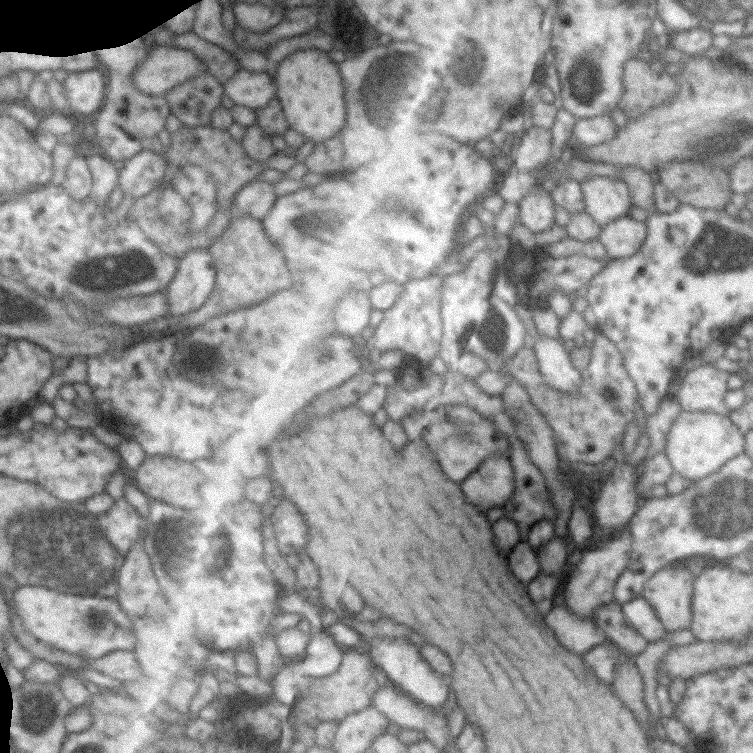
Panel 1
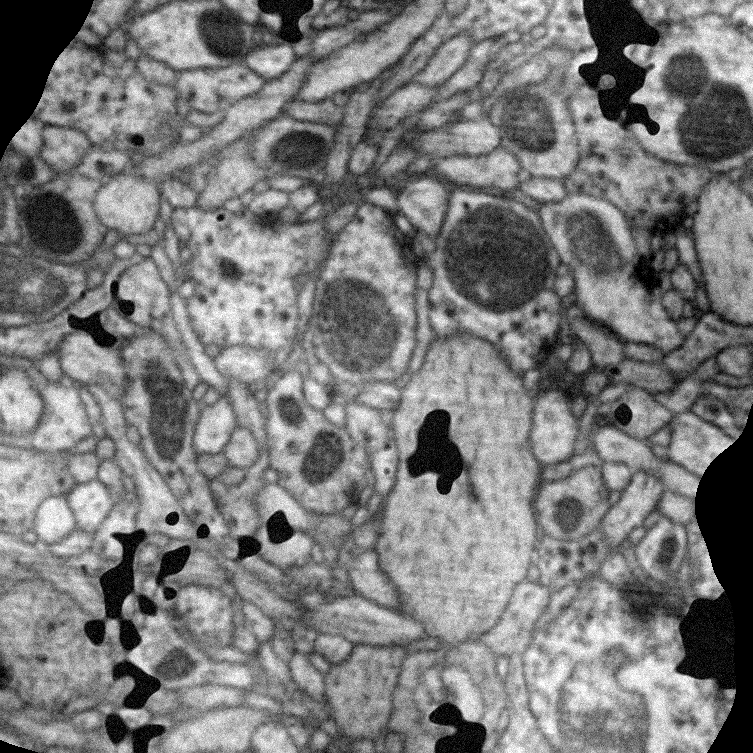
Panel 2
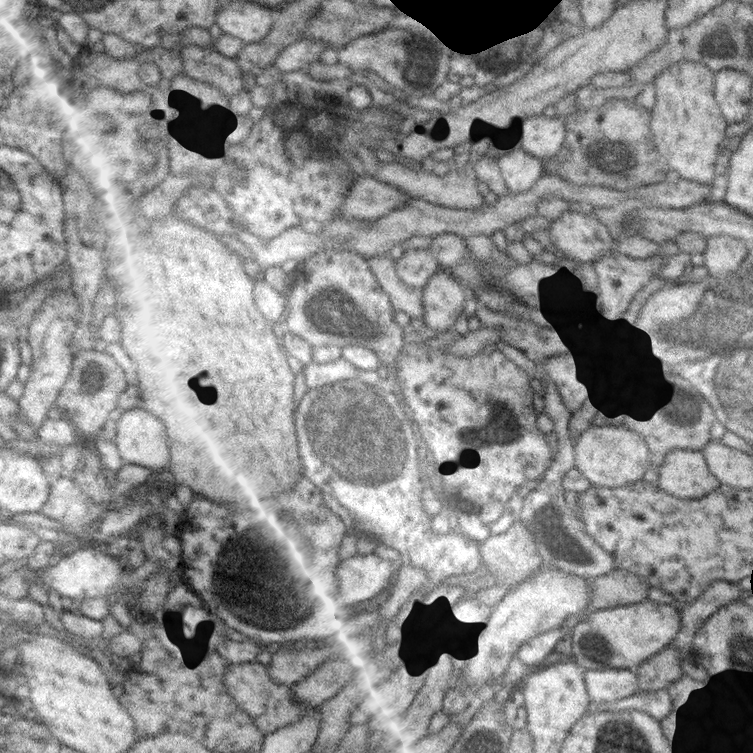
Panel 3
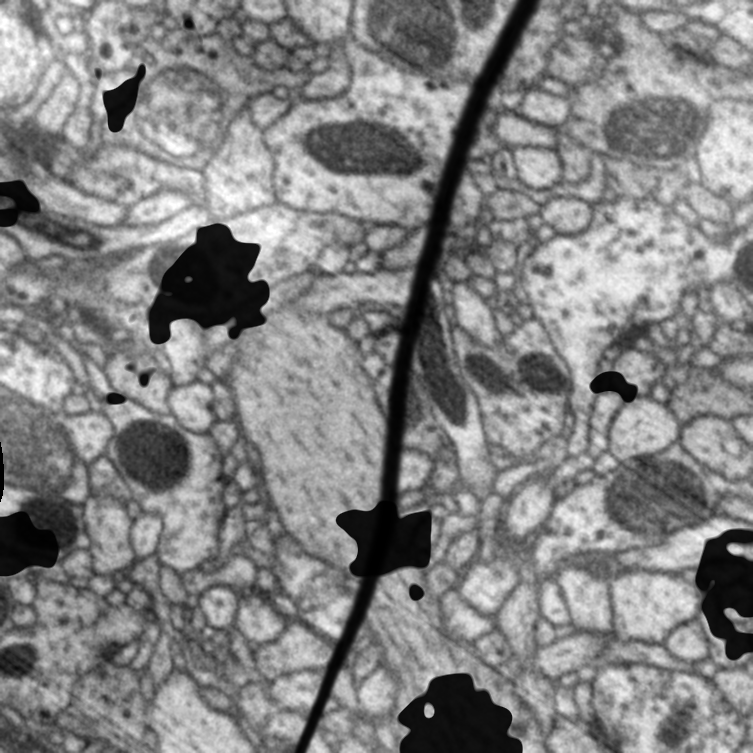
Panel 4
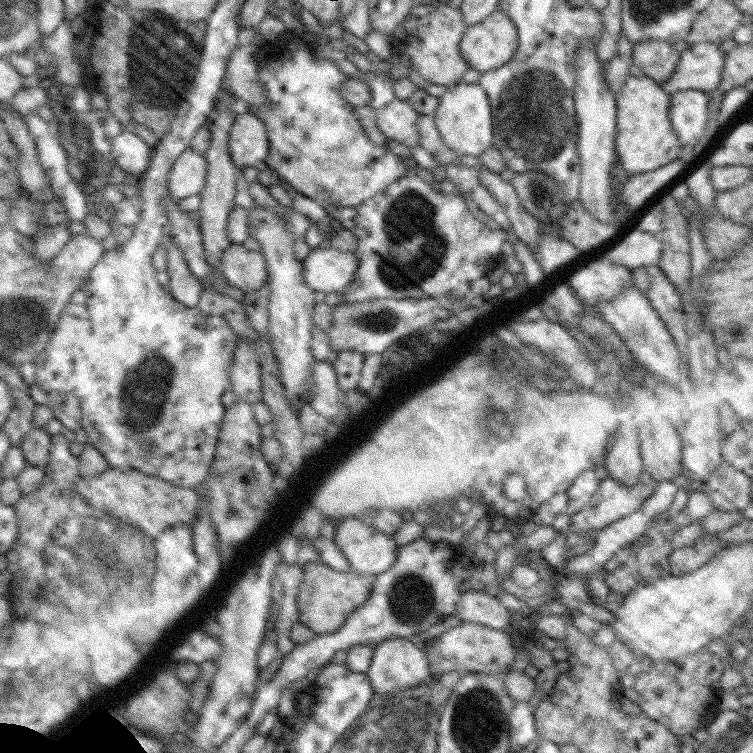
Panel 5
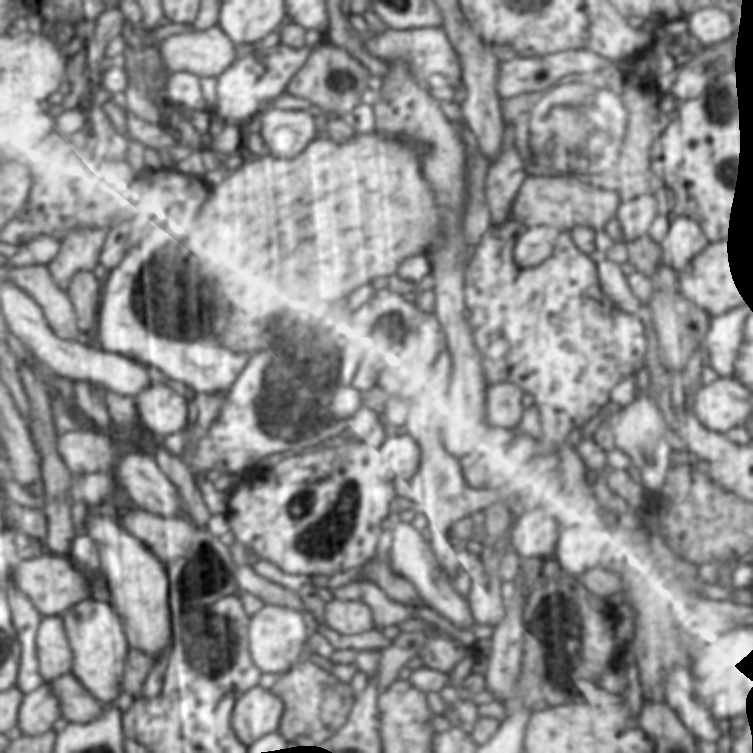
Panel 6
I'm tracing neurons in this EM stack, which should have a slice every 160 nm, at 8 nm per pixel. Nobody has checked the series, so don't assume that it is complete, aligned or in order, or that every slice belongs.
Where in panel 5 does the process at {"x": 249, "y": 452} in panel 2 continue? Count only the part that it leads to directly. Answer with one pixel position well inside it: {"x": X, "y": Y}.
{"x": 245, "y": 270}

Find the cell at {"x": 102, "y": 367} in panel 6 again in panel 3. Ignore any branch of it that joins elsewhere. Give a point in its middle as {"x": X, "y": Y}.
{"x": 281, "y": 751}

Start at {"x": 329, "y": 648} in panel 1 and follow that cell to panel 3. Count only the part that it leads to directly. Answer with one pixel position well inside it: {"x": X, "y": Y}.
{"x": 270, "y": 706}

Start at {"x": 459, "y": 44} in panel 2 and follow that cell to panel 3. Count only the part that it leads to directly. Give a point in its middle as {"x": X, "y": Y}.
{"x": 394, "y": 697}

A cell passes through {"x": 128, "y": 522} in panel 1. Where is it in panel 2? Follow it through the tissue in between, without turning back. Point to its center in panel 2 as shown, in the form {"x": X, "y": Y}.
{"x": 697, "y": 446}

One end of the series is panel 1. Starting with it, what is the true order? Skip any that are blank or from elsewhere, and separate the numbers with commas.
1, 4, 5, 6, 3, 2

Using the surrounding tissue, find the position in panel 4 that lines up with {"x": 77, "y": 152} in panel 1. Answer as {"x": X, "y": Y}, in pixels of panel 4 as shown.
{"x": 70, "y": 51}

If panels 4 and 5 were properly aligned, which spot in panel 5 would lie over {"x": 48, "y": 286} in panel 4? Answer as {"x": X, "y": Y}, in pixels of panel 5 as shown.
{"x": 236, "y": 674}

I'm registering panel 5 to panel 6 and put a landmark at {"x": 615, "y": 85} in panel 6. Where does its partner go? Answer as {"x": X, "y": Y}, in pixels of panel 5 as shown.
{"x": 57, "y": 612}

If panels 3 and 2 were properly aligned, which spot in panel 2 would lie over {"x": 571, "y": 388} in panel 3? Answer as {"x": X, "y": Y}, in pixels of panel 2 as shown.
{"x": 142, "y": 283}

